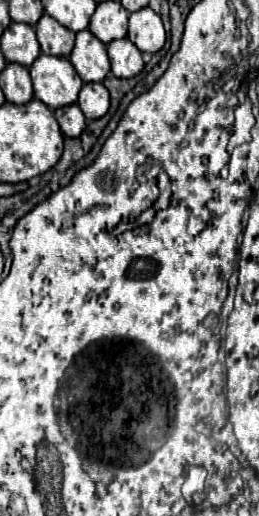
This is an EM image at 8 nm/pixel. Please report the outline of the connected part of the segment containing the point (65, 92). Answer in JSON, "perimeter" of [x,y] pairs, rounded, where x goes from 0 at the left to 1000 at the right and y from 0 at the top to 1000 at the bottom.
{"perimeter":[[[178,105],[147,109],[116,128],[116,147],[131,159],[131,190],[193,213],[293,202],[293,182],[309,182],[309,167],[324,163],[263,112]]]}

